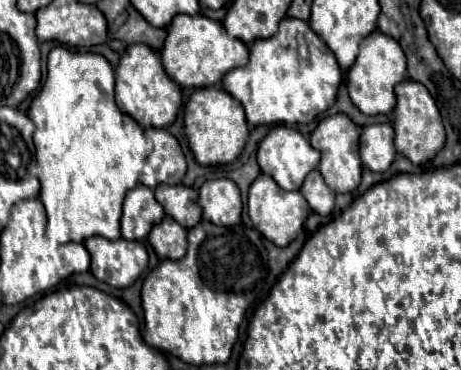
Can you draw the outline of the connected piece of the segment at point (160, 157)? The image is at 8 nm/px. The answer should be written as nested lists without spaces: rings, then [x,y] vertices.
[[[148,127],[144,129],[146,141],[152,145],[152,153],[146,159],[140,183],[154,189],[158,183],[176,185],[186,173],[186,159],[180,143],[168,129]]]

